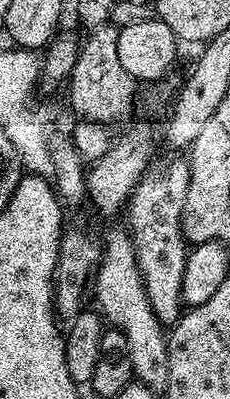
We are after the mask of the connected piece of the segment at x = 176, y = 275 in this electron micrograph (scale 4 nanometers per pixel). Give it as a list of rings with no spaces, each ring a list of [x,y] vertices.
[[[176,160],[161,176],[145,175],[126,205],[126,231],[132,237],[140,277],[154,314],[165,326],[175,325],[185,307],[182,298],[182,274],[186,270],[190,248],[184,239],[180,223],[189,182],[188,160]]]

